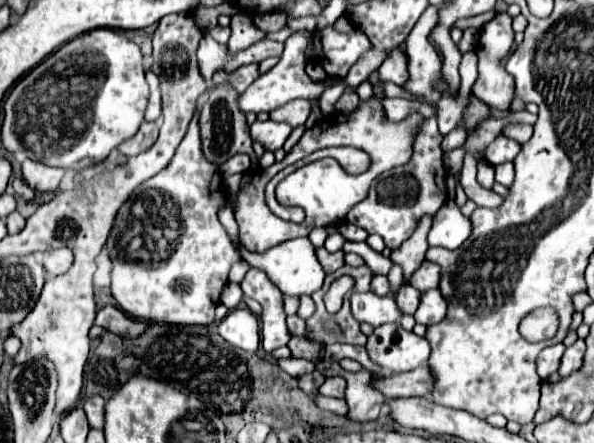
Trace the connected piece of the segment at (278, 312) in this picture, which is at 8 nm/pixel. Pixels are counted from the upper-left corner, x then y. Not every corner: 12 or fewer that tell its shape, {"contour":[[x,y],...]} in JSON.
{"contour":[[260,269],[240,283],[262,305],[266,353],[290,341],[282,293]]}

